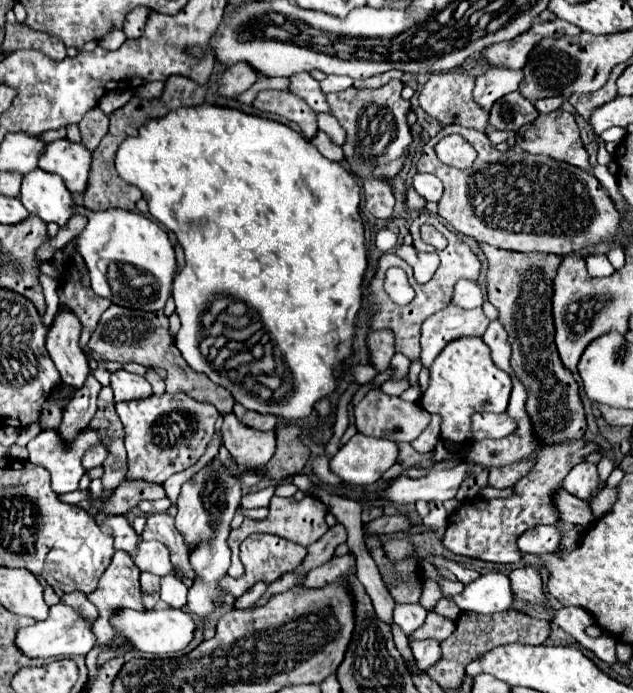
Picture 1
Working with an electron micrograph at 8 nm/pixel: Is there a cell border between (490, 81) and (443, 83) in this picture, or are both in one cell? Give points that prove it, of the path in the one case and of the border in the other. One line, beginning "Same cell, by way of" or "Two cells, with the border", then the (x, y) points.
Two cells, with the border (476, 79), (474, 88), (472, 89), (472, 99), (481, 108), (483, 108), (484, 111), (487, 111), (489, 113)

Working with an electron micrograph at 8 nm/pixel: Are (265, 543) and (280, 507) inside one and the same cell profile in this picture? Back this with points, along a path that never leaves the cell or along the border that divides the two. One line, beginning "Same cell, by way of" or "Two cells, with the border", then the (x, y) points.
Two cells, with the border (227, 575), (232, 578), (241, 578), (245, 574), (245, 566), (243, 566), (240, 558), (240, 547), (251, 534), (269, 533), (305, 547)

